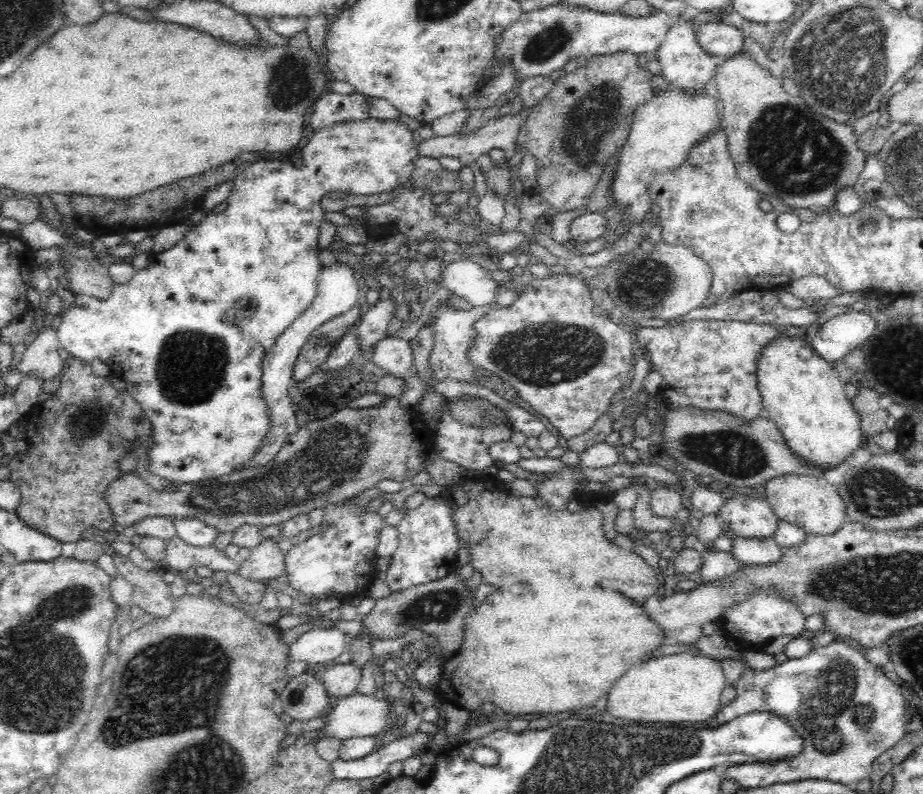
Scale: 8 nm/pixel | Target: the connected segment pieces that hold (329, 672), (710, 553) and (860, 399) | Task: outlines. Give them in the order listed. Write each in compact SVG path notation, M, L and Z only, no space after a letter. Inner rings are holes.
M338 664L327 668L321 679L327 693L338 699L356 693L360 684L361 668L354 664Z
M706 546L701 552L701 567L698 570L697 579L700 582L722 582L724 578L736 574L738 570L746 568L747 564L738 561L730 552L720 551L712 546L712 550Z
M871 386L862 387L851 404L860 417L860 428L864 435L880 434L891 425L887 409L878 405L878 392Z

